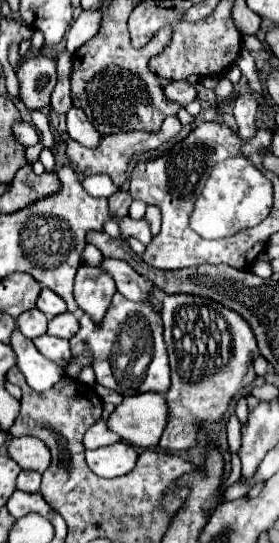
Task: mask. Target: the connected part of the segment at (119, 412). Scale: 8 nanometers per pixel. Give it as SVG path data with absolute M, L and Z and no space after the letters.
M136 394L122 400L110 414L108 428L138 448L156 448L168 422L164 394Z

